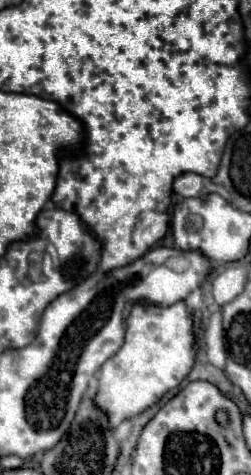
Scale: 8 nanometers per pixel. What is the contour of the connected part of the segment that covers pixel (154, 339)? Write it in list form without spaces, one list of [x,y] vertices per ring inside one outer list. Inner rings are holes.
[[[185,302],[173,306],[135,304],[127,316],[123,346],[101,366],[95,404],[107,412],[109,426],[117,428],[125,418],[131,418],[153,406],[167,390],[179,386],[191,372],[197,358],[195,316]]]

